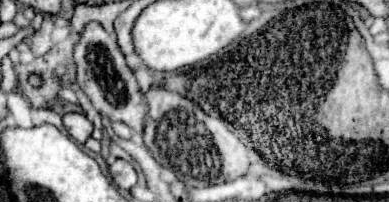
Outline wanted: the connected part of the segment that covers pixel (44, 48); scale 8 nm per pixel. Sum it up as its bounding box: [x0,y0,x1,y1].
[25,16,55,56]

